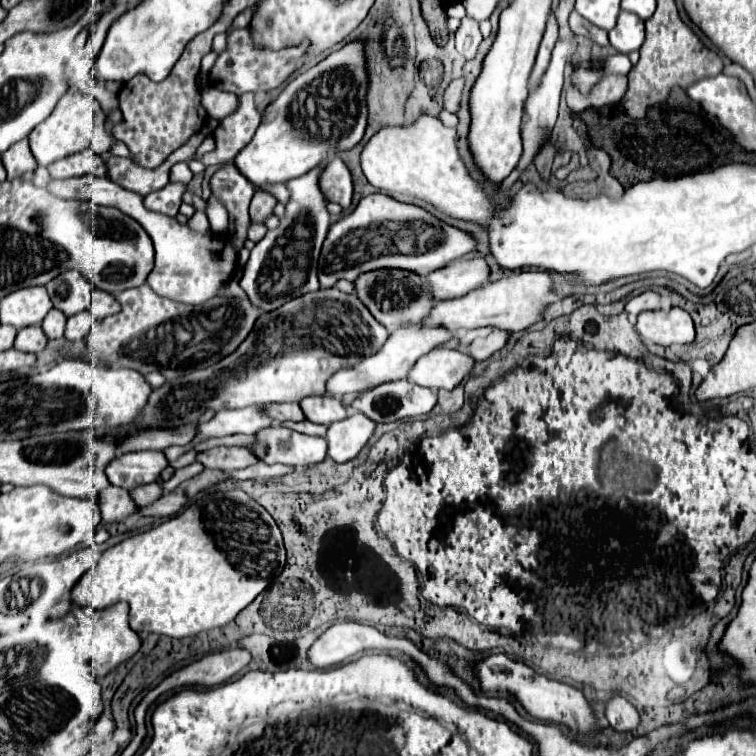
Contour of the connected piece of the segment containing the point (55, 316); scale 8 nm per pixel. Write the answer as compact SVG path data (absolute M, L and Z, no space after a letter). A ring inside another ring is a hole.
M51 309L43 321L43 331L49 339L63 339L67 317L59 309Z

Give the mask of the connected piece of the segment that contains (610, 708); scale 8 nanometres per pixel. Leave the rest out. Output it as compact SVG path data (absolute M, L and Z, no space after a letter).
M613 695L611 699L605 701L605 717L609 719L609 725L615 731L631 731L639 725L637 711L627 699L619 695Z

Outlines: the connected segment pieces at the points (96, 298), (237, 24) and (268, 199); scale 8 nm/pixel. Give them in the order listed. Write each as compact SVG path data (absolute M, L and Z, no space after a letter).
M101 289L93 291L93 301L91 301L89 311L91 311L91 315L95 319L105 319L111 313L119 313L119 307L121 305L117 305L117 299L113 295L109 295L109 293L101 291Z
M256 4L240 13L233 21L233 28L247 27L252 19L252 16L256 10Z
M257 191L255 197L253 197L253 201L251 201L251 209L249 209L251 219L257 221L257 223L263 223L263 219L273 213L275 203L277 203L277 199L273 195L263 193L263 191Z

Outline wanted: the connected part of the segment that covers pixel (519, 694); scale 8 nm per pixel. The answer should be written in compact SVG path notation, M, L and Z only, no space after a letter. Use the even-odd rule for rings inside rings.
M491 655L477 665L477 675L479 675L481 687L485 691L487 689L499 689L499 691L513 693L523 703L523 707L537 719L563 723L573 733L587 733L589 729L595 727L593 709L585 701L585 697L579 689L565 685L565 683L559 683L559 681L553 681L553 679L547 679L547 677L535 673L531 667L527 667L521 661L513 661L507 655Z

